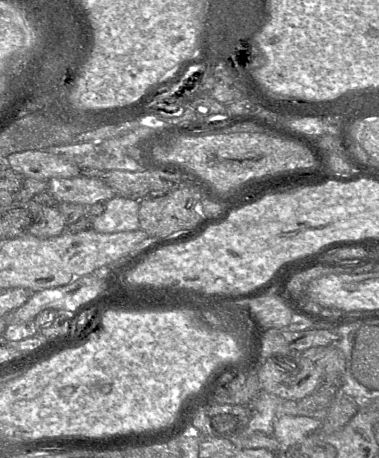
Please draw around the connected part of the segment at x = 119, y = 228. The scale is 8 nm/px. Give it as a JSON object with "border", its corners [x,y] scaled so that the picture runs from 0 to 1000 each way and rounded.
{"border":[[[303,428],[280,441],[277,461],[240,476],[240,498],[261,509],[306,509],[369,500],[367,437]]]}

